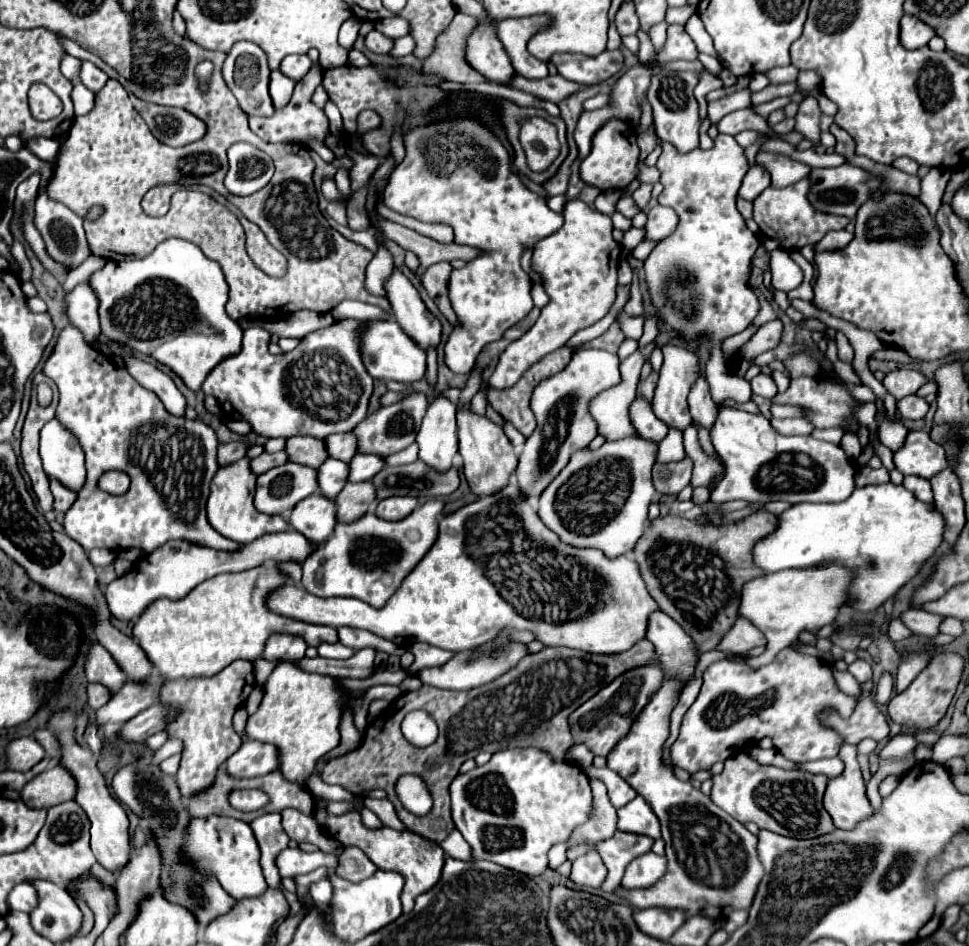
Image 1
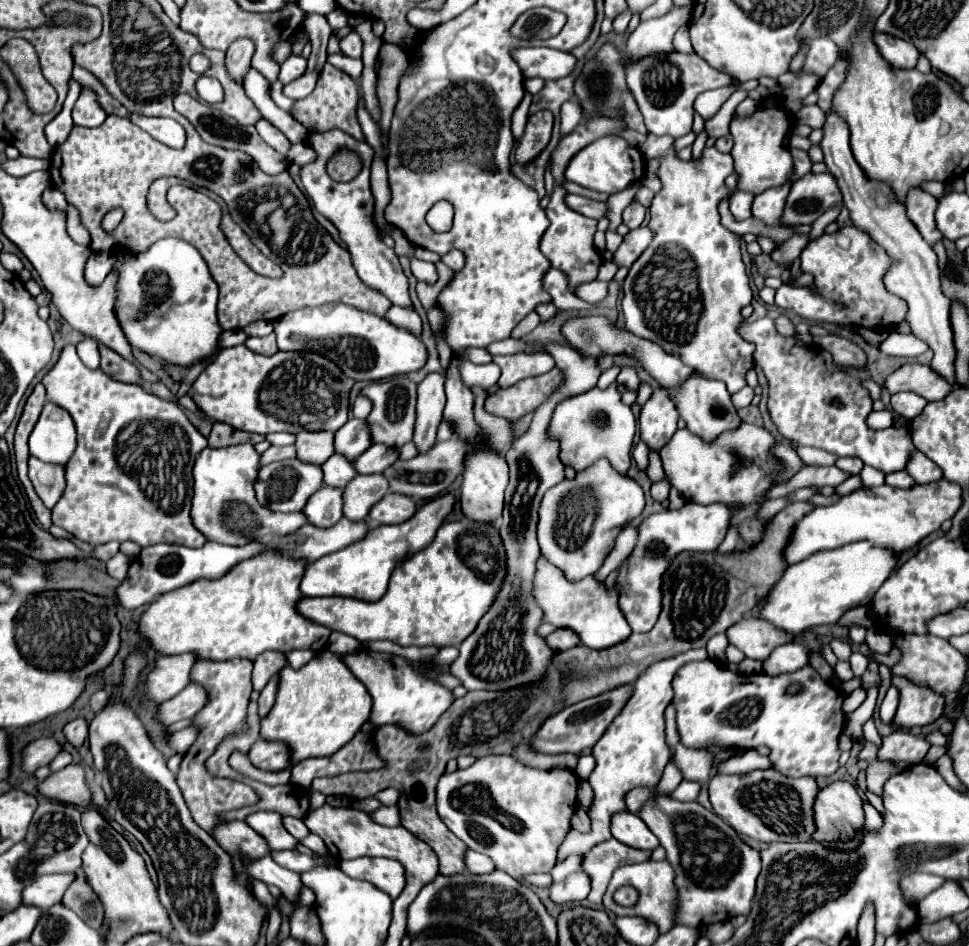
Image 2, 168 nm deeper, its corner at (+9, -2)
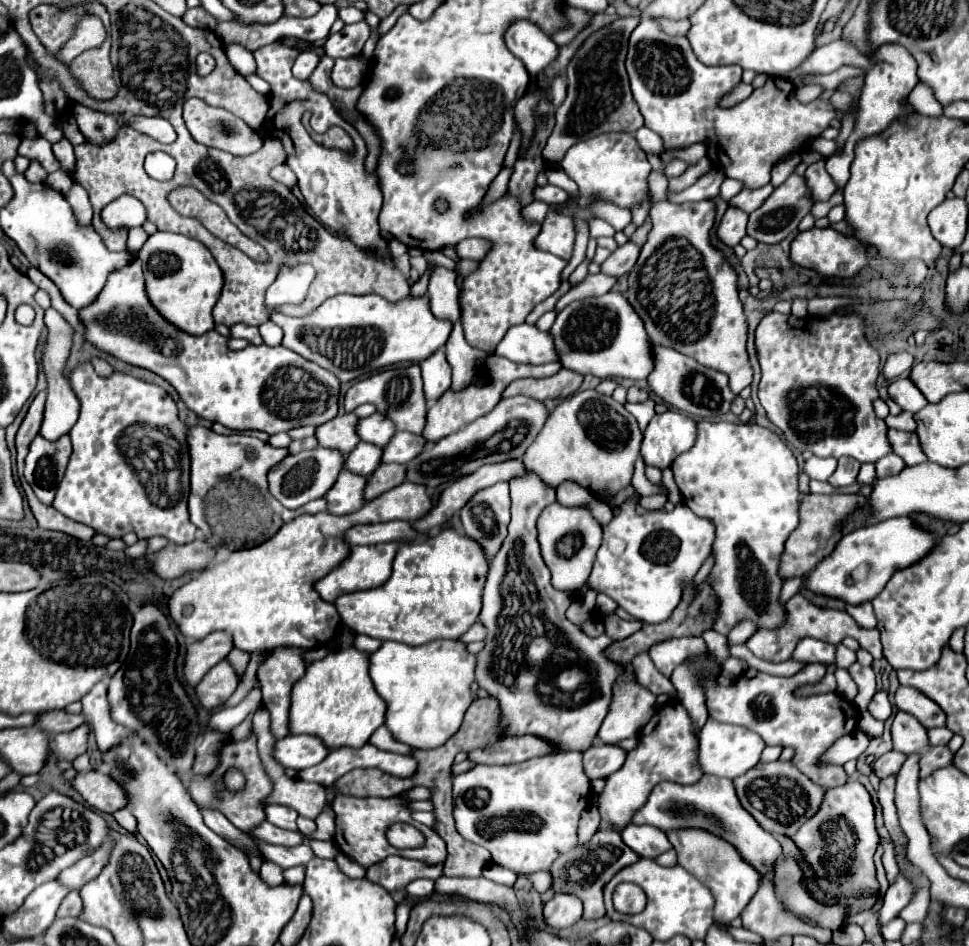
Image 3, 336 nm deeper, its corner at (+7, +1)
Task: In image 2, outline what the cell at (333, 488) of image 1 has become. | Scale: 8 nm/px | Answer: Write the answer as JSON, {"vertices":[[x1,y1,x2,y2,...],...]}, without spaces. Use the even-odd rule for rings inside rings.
{"vertices":[[332,454,322,464,322,472,324,472,324,484,332,486,332,488,344,488,356,474,352,462,338,454]]}

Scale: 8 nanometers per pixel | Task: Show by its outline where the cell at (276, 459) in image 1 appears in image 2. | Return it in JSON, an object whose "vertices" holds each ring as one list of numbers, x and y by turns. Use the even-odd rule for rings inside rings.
{"vertices":[[270,446,270,448,262,454,262,458,260,458,260,466,272,464,272,462,278,462,278,460,284,460,284,458,294,458,294,456,296,456,294,446,286,446,286,448]]}

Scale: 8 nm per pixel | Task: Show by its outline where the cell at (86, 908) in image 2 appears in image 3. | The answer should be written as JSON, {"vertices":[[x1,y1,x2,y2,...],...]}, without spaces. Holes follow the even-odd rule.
{"vertices":[[72,891,72,893,62,901,56,917,78,917,78,915,80,915,80,909,82,909,82,905,80,905,80,895,78,895,78,891]]}

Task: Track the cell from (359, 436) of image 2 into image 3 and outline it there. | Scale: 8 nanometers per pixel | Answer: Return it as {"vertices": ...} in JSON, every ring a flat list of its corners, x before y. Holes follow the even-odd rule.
{"vertices":[[374,413,374,415,366,417,366,419,360,419,358,433,360,433,360,439,362,441,368,441,368,443,374,443,374,445,384,447,394,437,396,427,382,413]]}

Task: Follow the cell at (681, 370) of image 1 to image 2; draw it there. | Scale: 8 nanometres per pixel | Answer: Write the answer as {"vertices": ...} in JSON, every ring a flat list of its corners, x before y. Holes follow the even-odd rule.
{"vertices":[[656,388,640,412,640,434,650,450,660,450,676,432,678,424,676,402,666,388]]}

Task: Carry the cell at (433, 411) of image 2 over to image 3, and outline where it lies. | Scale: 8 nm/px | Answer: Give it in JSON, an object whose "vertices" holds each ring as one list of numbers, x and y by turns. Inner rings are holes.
{"vertices":[[438,349,428,359,424,359,420,367,422,367,426,399,432,403,436,401,436,397,440,397,440,393,444,393,444,389,450,387,450,379,452,379,452,369,446,361,444,349]]}

